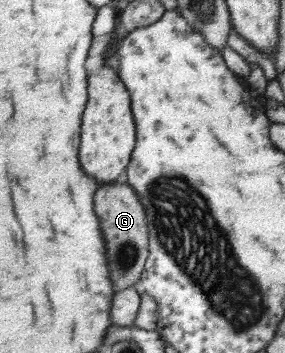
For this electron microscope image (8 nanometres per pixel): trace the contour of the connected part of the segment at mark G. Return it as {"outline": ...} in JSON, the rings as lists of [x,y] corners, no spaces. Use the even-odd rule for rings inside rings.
{"outline":[[[104,183],[96,193],[96,212],[107,237],[108,260],[115,291],[132,287],[141,280],[148,260],[148,216],[138,192],[128,184]]]}

